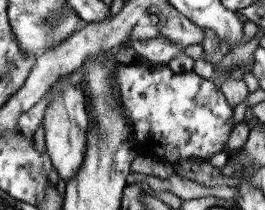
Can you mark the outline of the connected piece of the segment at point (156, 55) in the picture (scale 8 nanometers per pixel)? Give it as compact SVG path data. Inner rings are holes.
M160 36L148 37L144 43L135 40L131 45L135 49L137 57L144 58L153 64L167 64L179 53L185 53L193 57L193 60L203 60L205 56L205 49L202 45L179 46Z

